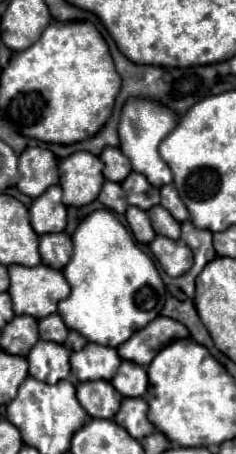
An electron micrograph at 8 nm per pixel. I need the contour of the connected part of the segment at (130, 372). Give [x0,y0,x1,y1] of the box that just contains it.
[110,362,148,398]

